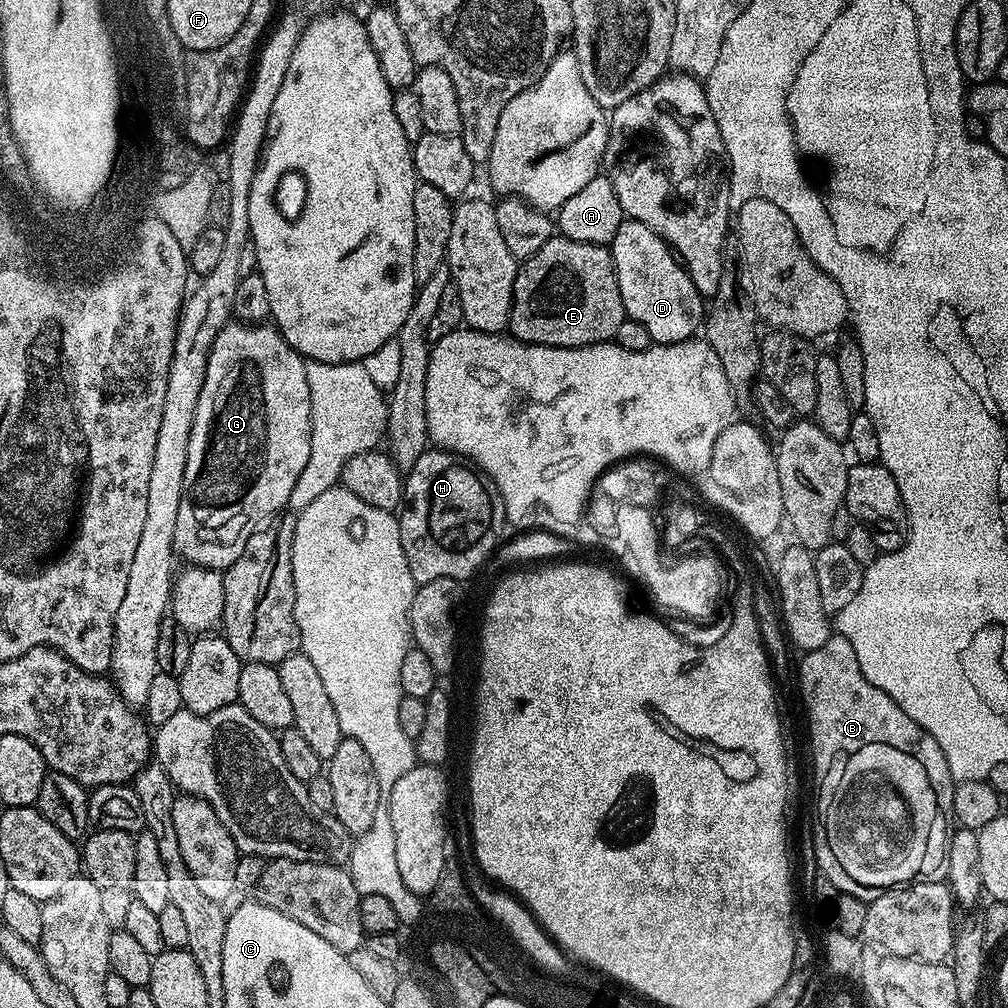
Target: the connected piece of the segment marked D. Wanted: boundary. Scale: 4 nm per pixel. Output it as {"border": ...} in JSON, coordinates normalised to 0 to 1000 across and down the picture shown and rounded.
{"border":[[[620,217],[619,222],[613,224],[613,232],[609,232],[605,249],[622,316],[637,319],[652,341],[685,337],[695,328],[700,317],[699,295],[688,284],[671,251],[645,224]]]}

